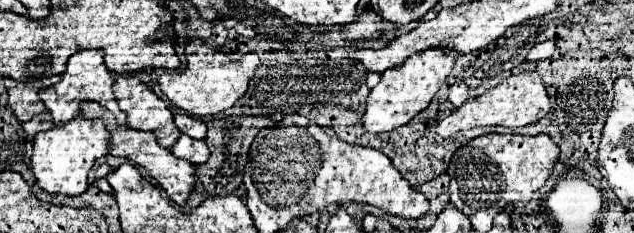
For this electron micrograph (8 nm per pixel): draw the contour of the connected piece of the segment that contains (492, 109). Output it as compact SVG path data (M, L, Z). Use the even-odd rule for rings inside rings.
M521 72L517 76L509 76L495 88L489 88L485 94L481 94L473 100L467 100L461 108L453 110L447 118L443 118L437 124L437 134L443 138L449 138L451 134L459 132L459 130L467 130L473 126L491 126L491 124L519 128L519 126L527 126L531 122L541 120L549 112L549 108L551 108L549 96L545 92L545 84L539 78L539 74L537 72Z

